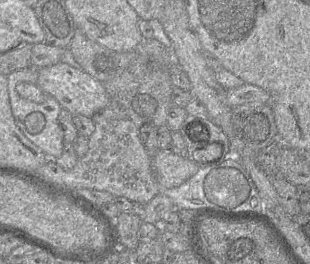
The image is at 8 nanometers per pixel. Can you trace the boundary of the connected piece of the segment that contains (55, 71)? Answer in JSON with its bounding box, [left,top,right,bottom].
[16,61,111,117]

